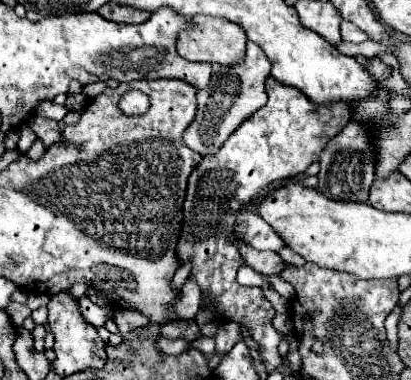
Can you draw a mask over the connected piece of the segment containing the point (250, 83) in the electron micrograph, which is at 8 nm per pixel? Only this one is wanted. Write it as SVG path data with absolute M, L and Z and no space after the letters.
M249 41L245 57L225 69L225 77L233 77L233 79L215 79L215 73L213 73L209 85L197 93L195 119L183 131L185 145L203 157L219 151L219 147L229 139L229 135L243 121L247 121L247 117L251 117L257 109L261 109L267 103L265 79L269 77L269 71L271 71L271 63L263 55L263 51Z

